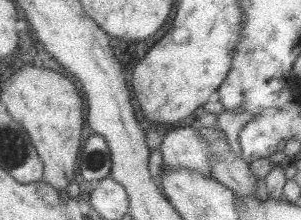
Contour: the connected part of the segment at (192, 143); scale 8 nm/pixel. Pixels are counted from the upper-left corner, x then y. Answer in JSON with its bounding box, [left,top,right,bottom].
[159,126,211,177]

